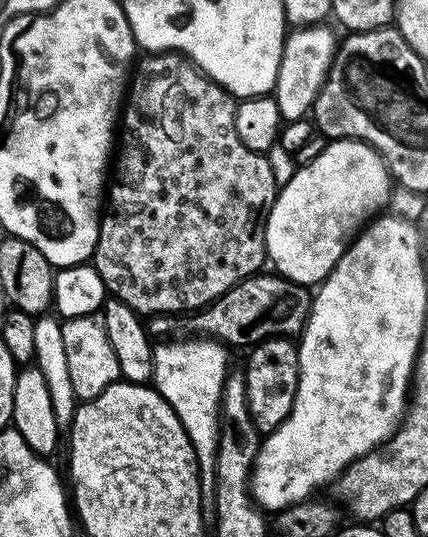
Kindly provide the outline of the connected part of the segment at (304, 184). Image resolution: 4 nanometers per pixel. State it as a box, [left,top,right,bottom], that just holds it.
[267,140,393,286]

